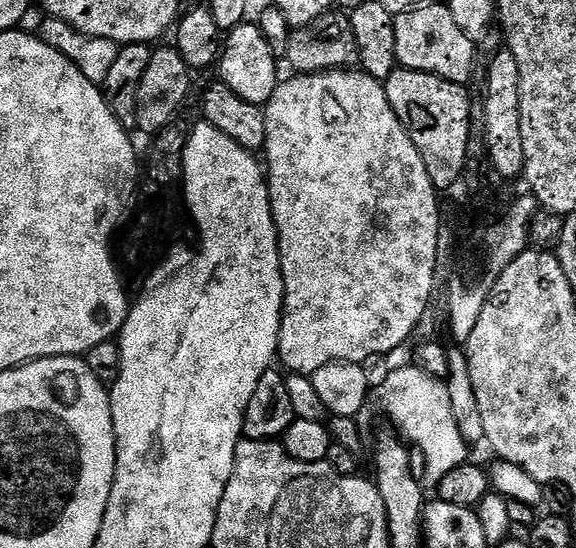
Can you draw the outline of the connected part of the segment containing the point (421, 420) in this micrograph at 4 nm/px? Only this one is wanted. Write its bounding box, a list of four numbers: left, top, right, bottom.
[375,366,470,478]

